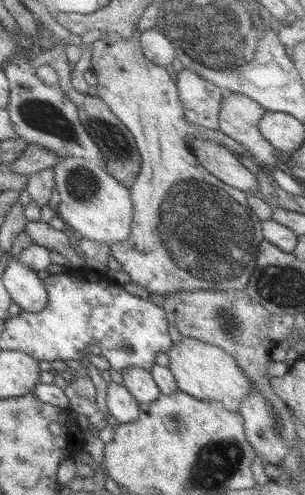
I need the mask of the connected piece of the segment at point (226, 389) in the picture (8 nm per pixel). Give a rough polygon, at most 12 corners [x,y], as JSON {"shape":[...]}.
{"shape":[[183,337],[166,354],[179,391],[237,413],[254,391],[229,353]]}

